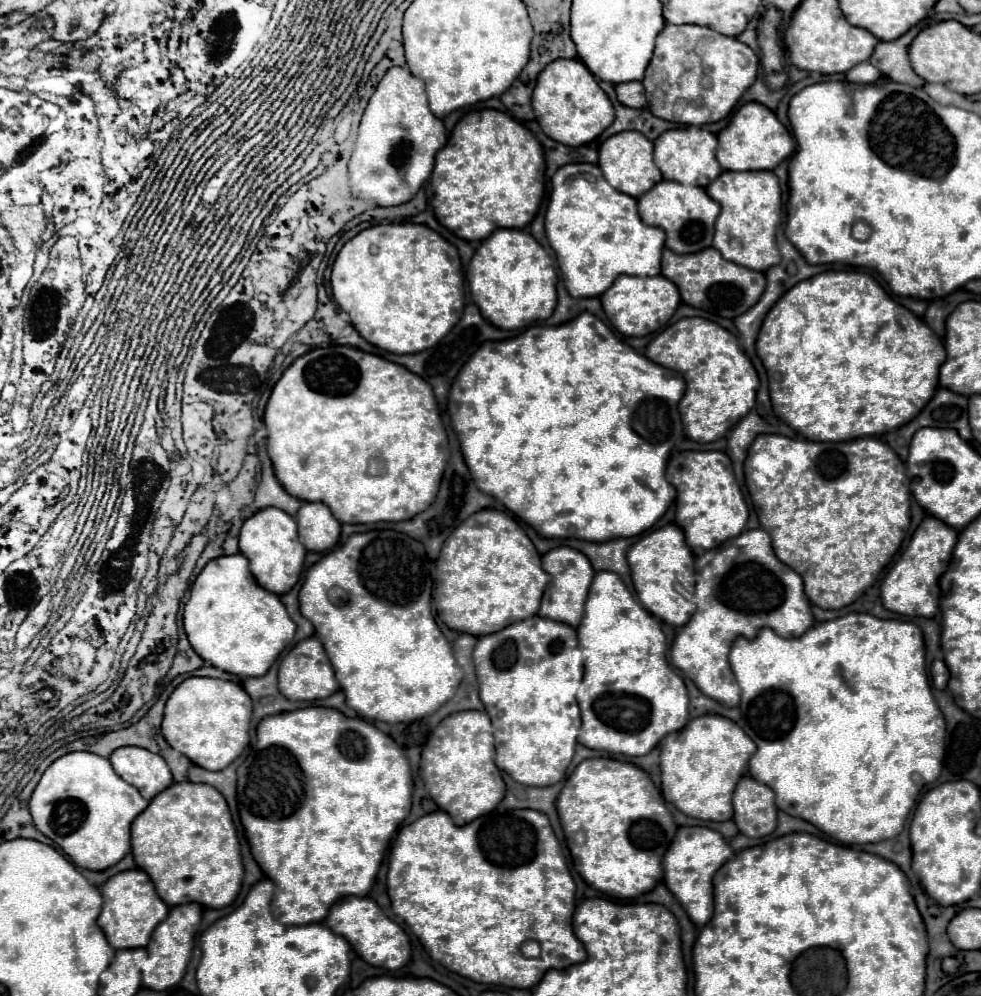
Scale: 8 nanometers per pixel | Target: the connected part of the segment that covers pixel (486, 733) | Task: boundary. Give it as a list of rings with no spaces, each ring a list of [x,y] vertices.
[[[459,711],[445,717],[431,733],[421,755],[421,777],[431,799],[453,817],[457,825],[491,813],[505,795],[501,771],[495,765],[493,727],[487,713]]]

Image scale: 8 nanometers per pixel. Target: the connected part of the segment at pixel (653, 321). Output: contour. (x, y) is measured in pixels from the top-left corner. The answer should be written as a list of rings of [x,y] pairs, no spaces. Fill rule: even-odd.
[[[619,275],[615,283],[601,295],[603,311],[611,325],[627,337],[645,337],[659,329],[663,329],[669,319],[673,317],[675,309],[681,303],[677,287],[665,277],[633,277],[633,275]]]

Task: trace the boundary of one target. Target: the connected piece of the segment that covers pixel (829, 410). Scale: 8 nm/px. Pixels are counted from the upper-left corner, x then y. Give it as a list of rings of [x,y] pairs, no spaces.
[[[825,271],[811,279],[801,281],[793,289],[789,289],[789,293],[785,293],[763,319],[763,325],[761,325],[761,331],[757,337],[757,355],[767,369],[773,411],[791,429],[795,429],[797,433],[801,433],[803,437],[807,437],[811,441],[849,441],[849,439],[857,439],[857,437],[881,435],[881,433],[893,431],[901,425],[907,425],[929,403],[933,393],[936,393],[941,387],[939,370],[947,357],[944,340],[937,337],[931,331],[931,327],[925,325],[921,318],[913,315],[909,309],[897,305],[869,273],[861,273],[861,271]]]

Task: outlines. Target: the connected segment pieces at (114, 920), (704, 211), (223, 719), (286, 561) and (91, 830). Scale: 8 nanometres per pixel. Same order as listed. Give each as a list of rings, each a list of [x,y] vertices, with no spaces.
[[[141,869],[121,871],[101,887],[101,893],[103,893],[105,903],[103,903],[103,911],[97,919],[97,923],[103,929],[109,945],[115,949],[147,947],[153,929],[169,913],[169,907],[157,897],[153,881],[149,879],[149,875]]]
[[[661,181],[639,199],[639,215],[645,225],[659,227],[667,233],[665,247],[673,253],[697,253],[711,247],[713,227],[721,207],[713,201],[703,187],[683,185],[675,181]]]
[[[189,677],[167,699],[161,731],[167,743],[195,765],[207,771],[221,771],[249,745],[251,709],[251,697],[241,685],[211,677]]]
[[[261,509],[249,517],[241,527],[239,549],[249,559],[251,573],[255,575],[257,583],[275,595],[285,595],[299,581],[307,553],[299,543],[295,519],[281,513],[281,509]]]
[[[75,751],[55,759],[29,801],[35,827],[57,843],[75,865],[91,871],[113,867],[129,853],[131,821],[147,805],[149,801],[115,773],[109,759],[89,751]]]

